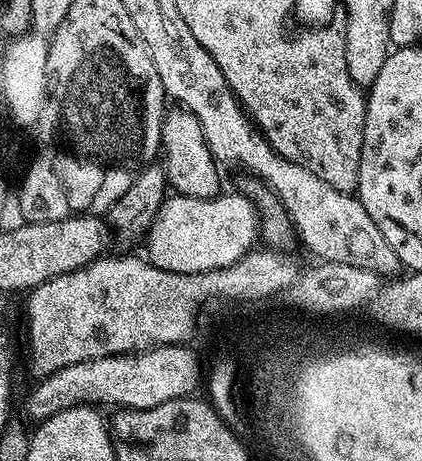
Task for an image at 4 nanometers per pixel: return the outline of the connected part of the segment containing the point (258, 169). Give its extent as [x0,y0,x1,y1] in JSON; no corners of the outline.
[175,35,401,275]

